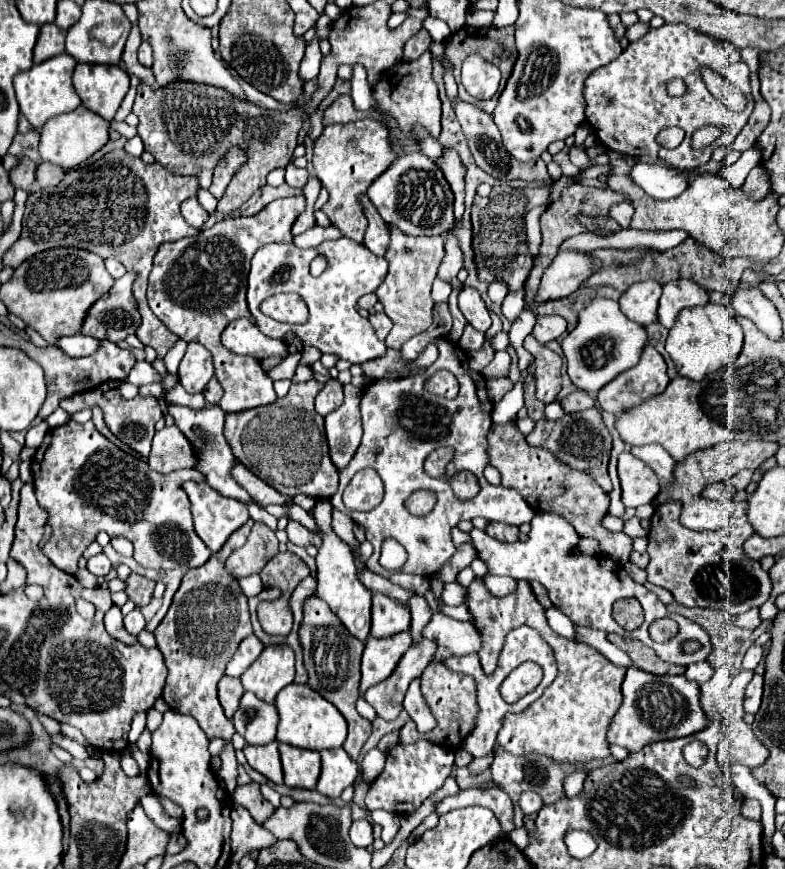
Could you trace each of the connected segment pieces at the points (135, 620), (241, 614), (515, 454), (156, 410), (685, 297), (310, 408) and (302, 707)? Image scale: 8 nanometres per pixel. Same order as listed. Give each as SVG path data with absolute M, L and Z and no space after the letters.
M134 608L128 616L124 616L124 626L126 626L126 630L130 632L130 634L138 634L138 632L142 632L144 630L144 626L146 626L146 620L144 620L144 616L142 616L142 612L138 610L138 608Z
M248 520L238 532L226 540L226 544L210 556L210 560L182 578L178 592L174 594L172 606L166 618L156 628L156 644L164 656L168 678L162 698L172 710L196 718L208 738L226 738L234 734L232 722L224 716L224 710L216 696L216 684L224 676L228 660L234 656L238 644L252 634L250 614L246 596L238 580L226 570L226 558L248 540L252 520Z
M516 418L508 420L506 424L492 426L490 434L490 464L500 470L502 486L518 490L524 500L530 504L534 512L552 512L566 518L580 536L590 536L600 540L602 554L610 556L612 560L626 564L632 552L632 538L626 534L616 534L606 530L600 520L608 512L608 494L586 474L572 470L564 462L560 462L554 454L546 448L536 448L526 442L526 436L518 430Z
M90 390L90 392L76 394L76 396L68 398L68 400L62 400L60 408L66 408L68 414L74 414L74 412L78 412L78 410L82 410L86 406L90 408L94 404L98 404L102 408L104 422L110 428L110 432L116 438L120 438L124 444L128 444L134 452L138 452L142 458L148 458L152 436L154 436L154 424L164 416L162 408L160 408L160 402L154 396L148 396L148 398L136 396L132 400L126 400L122 396L104 396L104 394L100 394L100 390Z
M674 280L664 284L664 292L658 308L658 322L672 328L680 310L708 304L708 290L694 284L692 280Z
M318 380L292 384L290 392L272 404L226 414L224 432L238 462L272 488L278 488L278 492L286 492L286 496L302 492L316 500L328 500L338 490L338 472L330 464L326 448L324 418L314 410L314 398L322 386Z
M288 684L278 696L276 696L276 708L278 708L278 734L276 740L298 746L298 748L308 748L308 750L326 750L326 748L340 748L346 740L346 720L338 712L334 704L324 700L318 692L314 692L310 686L298 686L298 684Z

